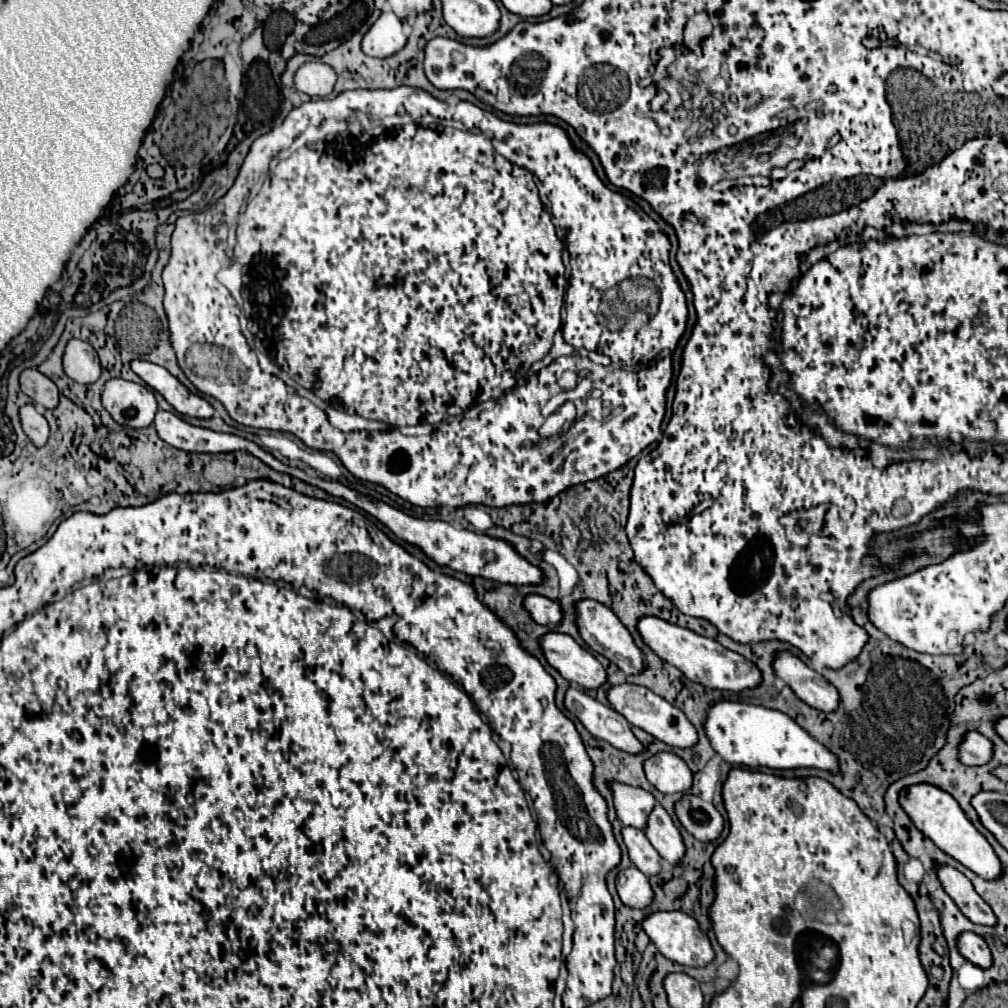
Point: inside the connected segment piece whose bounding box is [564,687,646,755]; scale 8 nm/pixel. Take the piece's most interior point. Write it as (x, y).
(605, 723)

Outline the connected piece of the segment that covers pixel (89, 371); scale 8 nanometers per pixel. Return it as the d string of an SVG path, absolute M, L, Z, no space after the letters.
M70 339L64 353L64 371L70 379L82 385L92 385L98 381L102 367L96 349L80 339Z

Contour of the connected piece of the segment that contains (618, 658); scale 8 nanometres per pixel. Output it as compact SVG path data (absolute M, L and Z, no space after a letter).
M580 601L578 603L578 629L582 639L600 655L604 655L610 663L614 663L618 669L622 669L626 675L638 675L646 669L644 665L644 655L636 647L632 635L628 629L620 623L618 617L606 605L598 605L598 601Z

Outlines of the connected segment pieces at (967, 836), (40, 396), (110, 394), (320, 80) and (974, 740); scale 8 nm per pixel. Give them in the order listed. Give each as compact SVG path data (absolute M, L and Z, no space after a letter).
M920 783L920 785L908 787L906 791L900 793L900 805L908 813L908 817L914 821L914 825L928 839L932 839L946 855L954 857L956 861L960 861L964 867L968 867L970 871L974 871L976 875L980 875L986 881L994 881L994 879L1002 877L1002 873L1004 873L1002 861L994 853L988 839L972 825L972 821L966 817L966 813L958 805L958 801L950 793L946 793L934 785Z
M26 369L20 375L22 391L34 401L40 403L46 409L58 407L58 387L54 381L50 381L46 375L42 375L36 369Z
M110 379L104 385L102 405L114 421L134 429L152 425L158 411L156 397L150 389L124 379Z
M304 63L296 73L296 89L310 97L326 97L334 91L336 73L324 63Z
M970 731L960 747L960 761L966 765L986 765L994 755L994 743L980 735L978 731Z

